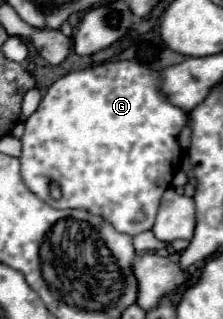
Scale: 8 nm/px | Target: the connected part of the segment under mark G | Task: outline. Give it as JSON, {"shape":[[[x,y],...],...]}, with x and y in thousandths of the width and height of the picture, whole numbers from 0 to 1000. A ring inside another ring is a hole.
{"shape":[[[475,191],[269,241],[108,386],[90,511],[117,586],[242,655],[386,655],[466,680],[538,730],[601,743],[682,718],[717,624],[807,517],[798,423],[843,373],[816,342],[726,304],[709,273],[709,223],[601,191]],[[233,574],[269,586],[269,624],[224,618]]]}

